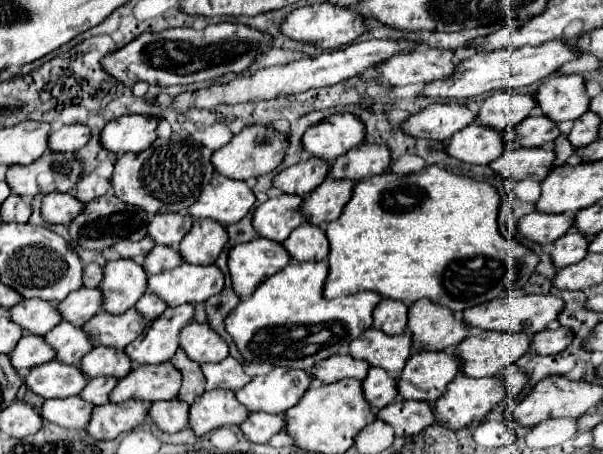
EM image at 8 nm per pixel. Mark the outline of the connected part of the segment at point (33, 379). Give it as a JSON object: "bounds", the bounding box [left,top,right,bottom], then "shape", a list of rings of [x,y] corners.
{"bounds":[24,360,88,400],"shape":[[[56,360],[32,368],[24,378],[26,388],[44,400],[76,396],[86,382],[88,378],[76,366],[60,364]]]}

